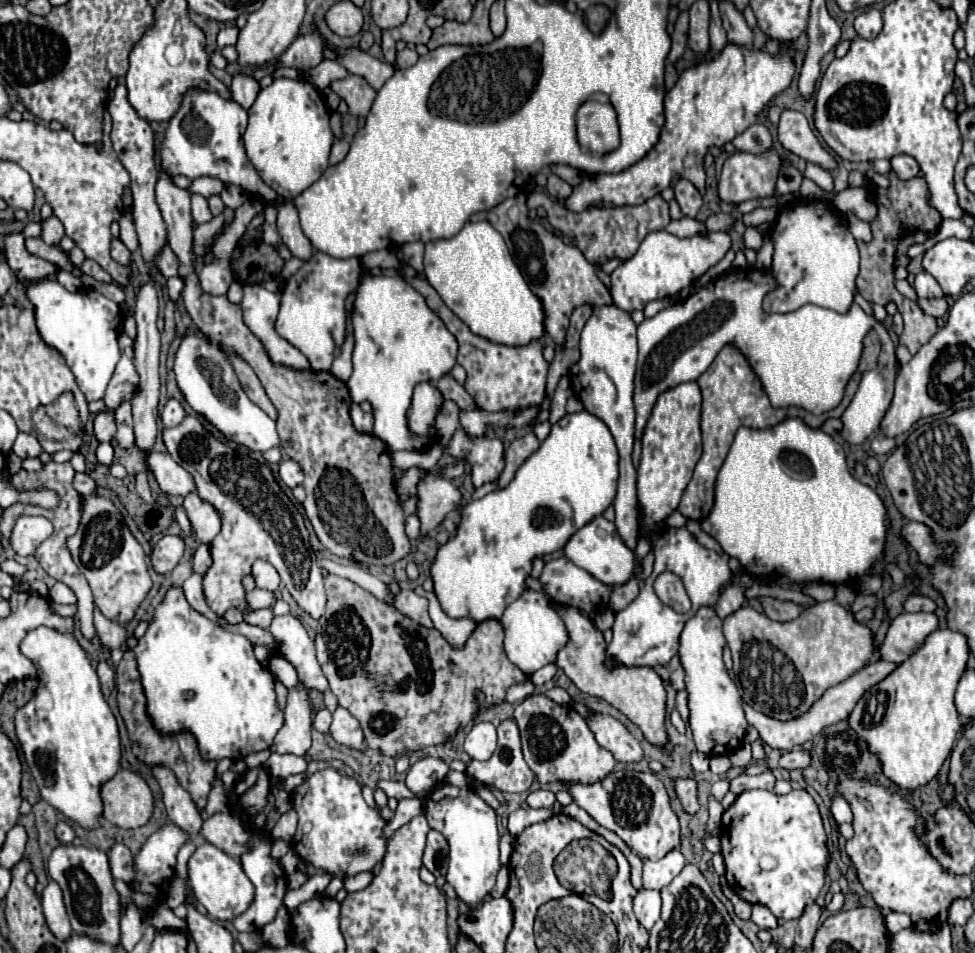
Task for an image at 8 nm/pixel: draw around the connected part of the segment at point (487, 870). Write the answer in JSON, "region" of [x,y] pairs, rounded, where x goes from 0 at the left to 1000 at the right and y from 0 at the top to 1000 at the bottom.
{"region":[[[448,825],[436,839],[436,856],[440,867],[456,877],[461,884],[461,913],[458,925],[467,932],[471,942],[481,951],[489,951],[508,930],[512,905],[512,873],[508,850],[483,825]]]}

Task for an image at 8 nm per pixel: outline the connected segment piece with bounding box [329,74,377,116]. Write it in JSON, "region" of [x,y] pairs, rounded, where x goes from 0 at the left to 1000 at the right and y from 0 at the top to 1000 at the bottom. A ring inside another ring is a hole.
{"region":[[[358,78],[352,84],[344,84],[337,90],[348,103],[352,103],[358,111],[358,118],[362,122],[376,122],[381,115],[381,109],[387,101],[387,97],[378,90],[378,86],[372,80]]]}

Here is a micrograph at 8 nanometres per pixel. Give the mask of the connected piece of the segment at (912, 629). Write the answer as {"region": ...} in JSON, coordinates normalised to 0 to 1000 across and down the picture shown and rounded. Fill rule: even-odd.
{"region":[[[951,642],[922,644],[912,655],[910,667],[902,678],[904,693],[924,697],[926,693],[932,690],[932,686],[936,686],[947,676],[949,667],[953,667],[953,663],[957,663],[959,659],[961,659],[959,644],[951,644]]]}

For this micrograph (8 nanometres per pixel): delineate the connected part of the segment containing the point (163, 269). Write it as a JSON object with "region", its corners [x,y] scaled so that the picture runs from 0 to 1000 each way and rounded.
{"region":[[[169,256],[167,262],[161,267],[161,271],[159,271],[159,279],[161,279],[161,283],[163,283],[169,292],[182,290],[182,281],[184,281],[184,277],[182,277],[182,269],[177,269],[177,262],[175,262],[171,256]]]}

